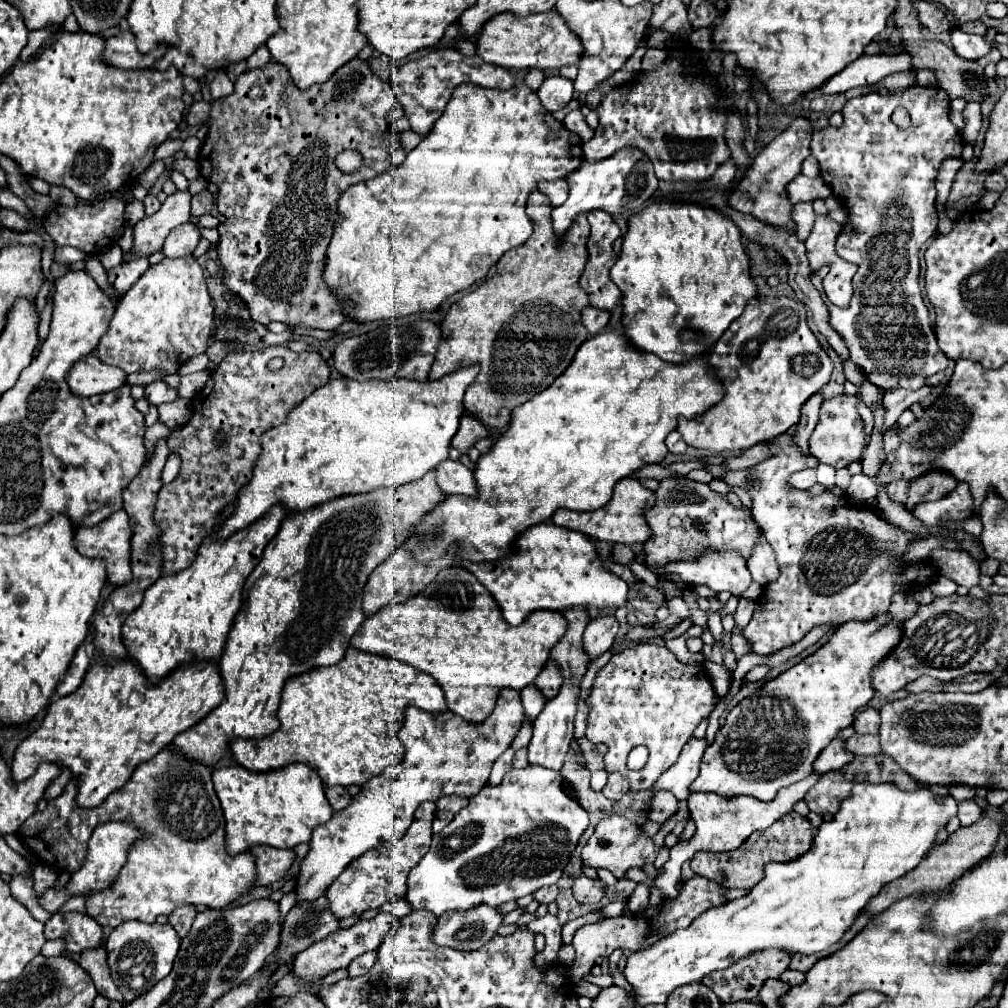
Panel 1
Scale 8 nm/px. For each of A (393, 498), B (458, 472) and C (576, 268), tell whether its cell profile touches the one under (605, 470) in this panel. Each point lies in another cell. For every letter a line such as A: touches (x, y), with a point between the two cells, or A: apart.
A: touches (424, 518)
B: touches (465, 494)
C: touches (559, 375)

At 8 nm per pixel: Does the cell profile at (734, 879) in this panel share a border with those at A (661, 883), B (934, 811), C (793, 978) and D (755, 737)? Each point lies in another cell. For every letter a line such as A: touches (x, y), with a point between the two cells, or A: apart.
A: touches (744, 840)
B: touches (786, 860)
C: apart
D: apart

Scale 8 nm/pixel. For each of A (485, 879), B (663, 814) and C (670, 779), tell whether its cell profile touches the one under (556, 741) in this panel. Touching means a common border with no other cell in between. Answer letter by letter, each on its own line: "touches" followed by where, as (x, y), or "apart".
A: touches (545, 766)
B: apart
C: apart

